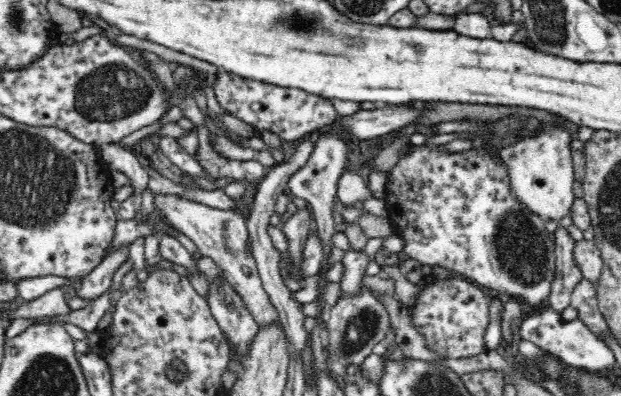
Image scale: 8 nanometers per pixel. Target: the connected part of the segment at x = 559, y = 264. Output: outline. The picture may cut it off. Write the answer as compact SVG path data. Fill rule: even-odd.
M560 227L554 233L555 278L547 298L557 312L571 304L575 287L584 279L574 259L575 242L569 237L567 229Z

